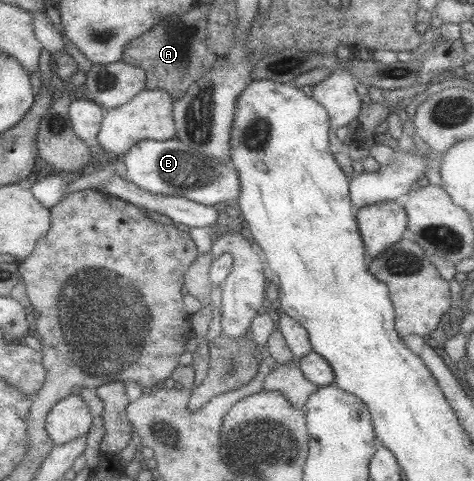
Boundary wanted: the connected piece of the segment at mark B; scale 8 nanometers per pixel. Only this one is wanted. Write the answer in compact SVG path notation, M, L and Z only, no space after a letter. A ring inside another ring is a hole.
M176 137L170 140L141 140L120 160L127 166L127 180L140 189L153 195L181 196L207 206L221 204L227 199L237 200L240 195L240 180L238 172L230 162L222 163L215 159L204 158L204 155L192 152L181 140Z

